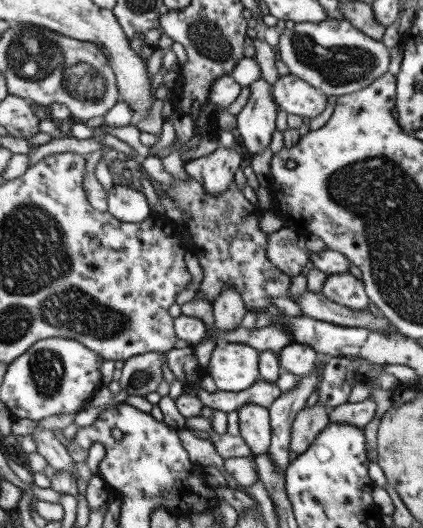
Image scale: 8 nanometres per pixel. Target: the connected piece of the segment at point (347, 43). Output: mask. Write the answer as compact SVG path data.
M326 19L320 23L296 23L292 29L284 30L278 38L278 63L288 68L288 74L301 79L321 91L324 96L344 96L358 91L386 73L389 52L380 41L376 41L360 30L352 27L346 20Z

